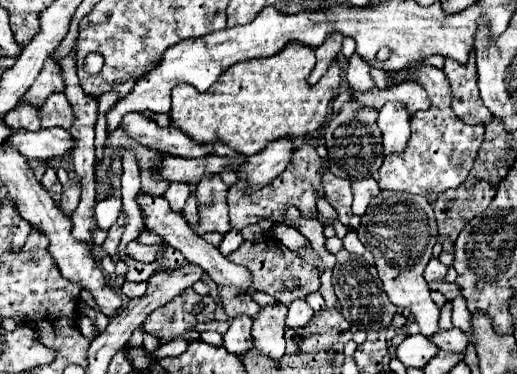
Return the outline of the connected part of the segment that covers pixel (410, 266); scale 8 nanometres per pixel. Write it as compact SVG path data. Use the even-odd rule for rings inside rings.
M381 190L367 206L359 224L359 240L375 256L375 268L383 282L383 290L389 300L399 308L409 308L423 336L433 336L439 322L439 308L431 300L429 286L423 278L423 268L431 258L431 250L437 242L437 222L431 204L423 196L409 192Z

